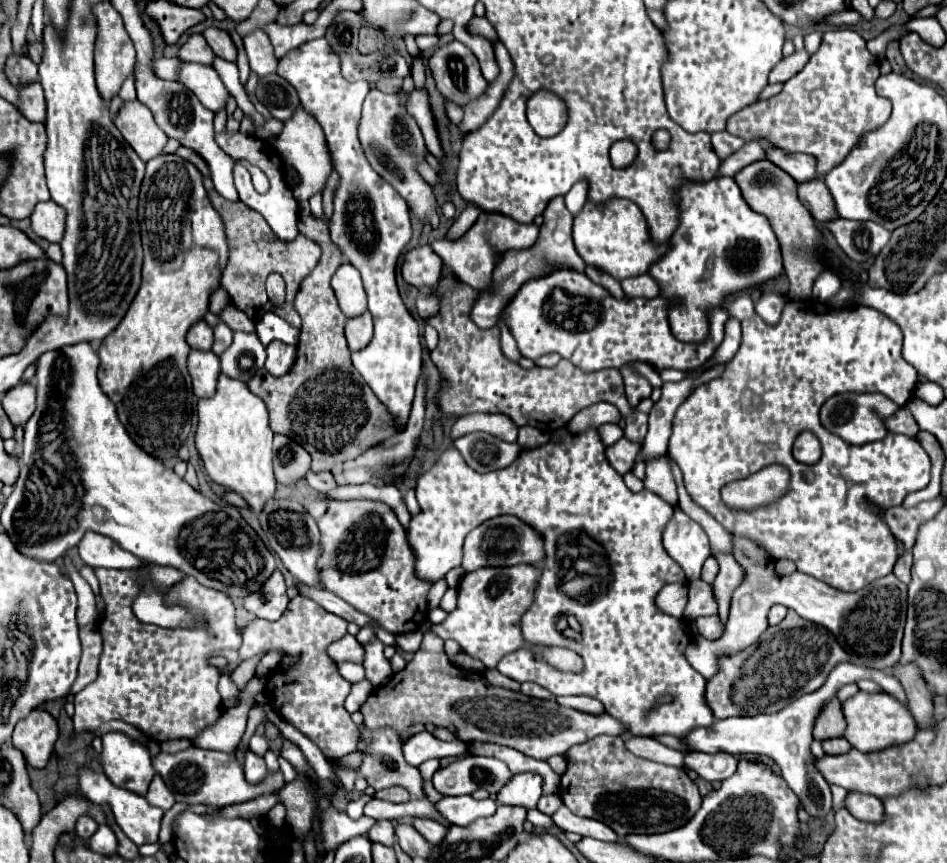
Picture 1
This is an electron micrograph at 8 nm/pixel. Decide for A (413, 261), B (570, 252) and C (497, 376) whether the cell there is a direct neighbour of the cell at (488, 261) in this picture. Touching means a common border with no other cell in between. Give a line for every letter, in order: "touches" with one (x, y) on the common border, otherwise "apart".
A: touches (439, 257)
B: touches (506, 253)
C: touches (462, 281)

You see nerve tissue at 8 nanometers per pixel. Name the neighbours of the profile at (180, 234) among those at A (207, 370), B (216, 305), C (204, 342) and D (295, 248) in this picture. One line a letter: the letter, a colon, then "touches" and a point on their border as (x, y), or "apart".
A: touches (189, 375)
B: touches (209, 297)
C: touches (187, 332)
D: touches (224, 232)

